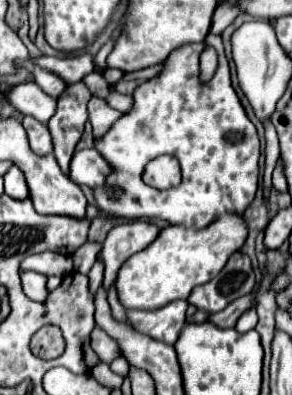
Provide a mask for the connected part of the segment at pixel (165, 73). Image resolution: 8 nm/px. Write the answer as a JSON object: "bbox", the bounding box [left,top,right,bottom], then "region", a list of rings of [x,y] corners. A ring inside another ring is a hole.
{"bbox":[93,33,261,229],"region":[[[213,33],[207,35],[205,43],[191,43],[191,45],[179,47],[177,51],[171,51],[169,59],[165,59],[163,63],[163,69],[149,81],[143,81],[133,91],[133,107],[121,119],[117,119],[117,123],[113,123],[113,127],[105,135],[101,135],[101,139],[95,139],[95,149],[111,167],[111,173],[107,175],[107,185],[113,185],[113,187],[119,185],[123,189],[123,195],[117,201],[111,201],[107,197],[107,191],[101,187],[93,189],[97,207],[105,213],[125,217],[125,219],[159,219],[171,225],[203,229],[227,213],[243,215],[243,211],[253,203],[255,193],[259,189],[259,157],[261,157],[259,135],[255,125],[245,115],[245,109],[235,89],[231,87],[229,63],[223,53],[221,37]],[[203,45],[213,45],[219,55],[217,71],[205,83],[199,79],[199,53],[203,51]],[[229,131],[241,133],[245,135],[245,139],[239,143],[227,143],[225,133]],[[159,155],[173,155],[179,159],[181,171],[183,171],[181,185],[159,191],[143,183],[141,173],[145,165]]]}

